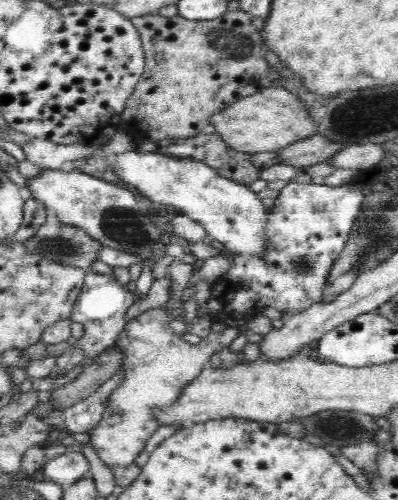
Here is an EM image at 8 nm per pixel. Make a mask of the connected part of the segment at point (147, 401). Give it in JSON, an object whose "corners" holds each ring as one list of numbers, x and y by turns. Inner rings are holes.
{"corners":[[158,308,144,311,138,317,130,320,125,330,121,332,121,338,117,344,127,350,127,361,125,361,124,382,114,391,116,407,121,407,124,414,110,413,109,409,104,411,102,420,91,430,85,440,98,453,100,461,107,466,125,466,134,464,134,460,143,451,145,442,153,432,160,427,149,413,149,407,163,407,171,404,174,397,190,380,197,371,201,371,202,365,209,362,214,352,228,347,241,333,249,334,247,323,245,329,230,327,227,325,219,333,209,333,197,345,190,345,174,333,168,325,168,315]]}

